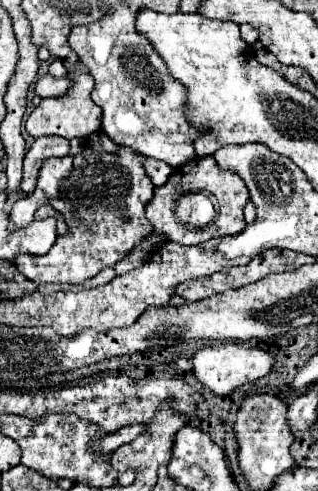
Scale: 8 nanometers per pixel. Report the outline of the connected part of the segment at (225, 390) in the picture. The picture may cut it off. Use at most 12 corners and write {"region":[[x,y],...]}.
{"region":[[240,344],[192,356],[200,384],[226,396],[266,376],[274,356]]}

